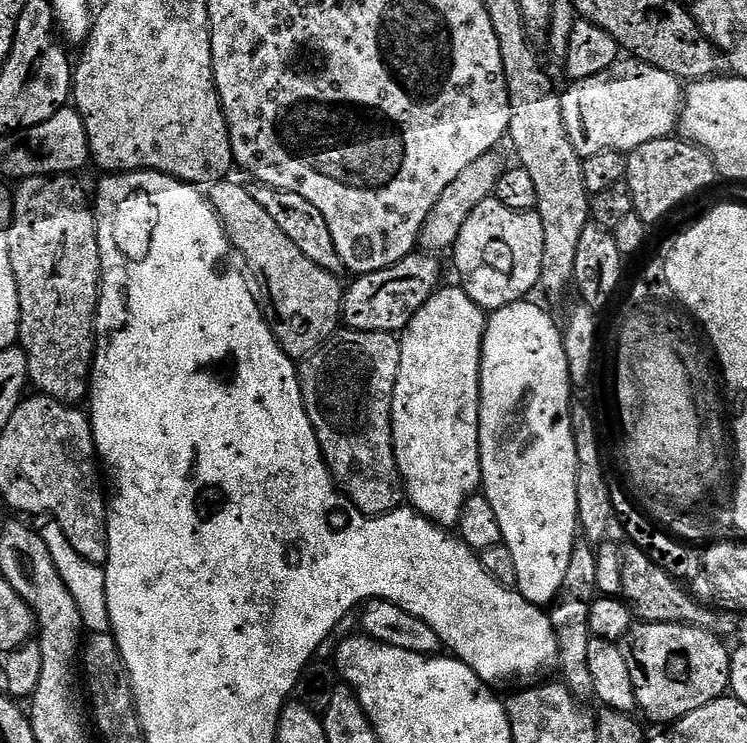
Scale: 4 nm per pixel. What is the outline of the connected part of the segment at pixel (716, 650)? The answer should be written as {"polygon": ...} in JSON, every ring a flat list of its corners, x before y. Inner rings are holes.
{"polygon":[[637,623,619,641,620,656,628,668,628,677,635,693,636,708,644,711,660,726,668,726,682,719,686,714,706,706,709,702,725,695,729,687,729,649,724,649,725,641,707,628,695,628,692,624,649,624]]}

